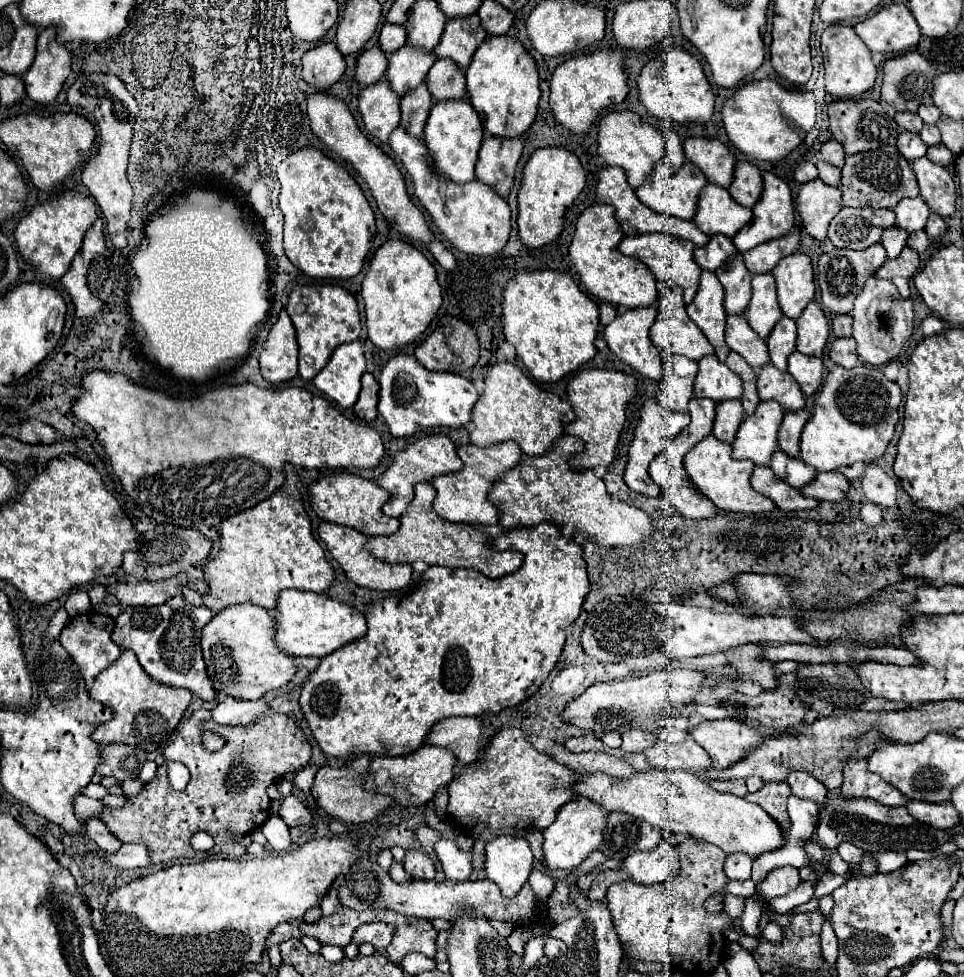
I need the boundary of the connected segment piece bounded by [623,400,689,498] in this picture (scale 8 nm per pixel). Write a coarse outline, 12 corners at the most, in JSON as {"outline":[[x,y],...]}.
{"outline":[[647,400],[629,446],[625,484],[657,498],[649,476],[653,458],[689,426]]}

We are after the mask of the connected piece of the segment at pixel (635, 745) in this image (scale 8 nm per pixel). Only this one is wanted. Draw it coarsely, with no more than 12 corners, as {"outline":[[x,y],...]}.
{"outline":[[635,728],[623,734],[621,748],[645,752],[657,738]]}

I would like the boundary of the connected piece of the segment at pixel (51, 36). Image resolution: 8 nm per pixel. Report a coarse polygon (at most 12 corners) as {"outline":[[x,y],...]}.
{"outline":[[55,30],[37,38],[23,76],[33,102],[53,104],[71,72]]}

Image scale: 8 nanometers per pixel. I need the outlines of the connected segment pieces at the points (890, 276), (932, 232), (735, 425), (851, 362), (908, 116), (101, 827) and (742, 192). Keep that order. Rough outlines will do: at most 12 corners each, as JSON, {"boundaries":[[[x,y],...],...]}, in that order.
{"boundaries":[[[905,246],[899,258],[887,260],[875,276],[891,280],[903,298],[919,270],[919,256]],[[937,214],[925,226],[929,238],[943,236],[947,226]],[[719,402],[713,436],[733,444],[743,422],[743,406]],[[837,338],[829,358],[843,368],[855,368],[859,354],[855,338]],[[897,112],[895,122],[909,132],[919,132],[923,120],[913,112]],[[99,818],[87,820],[87,834],[107,854],[119,850],[121,840]],[[737,162],[729,194],[753,208],[763,192],[763,174],[749,162]]]}

